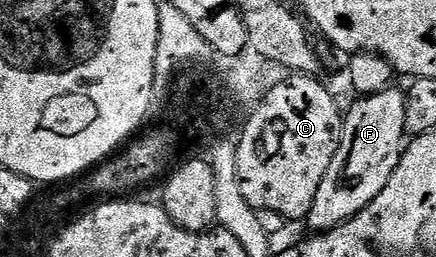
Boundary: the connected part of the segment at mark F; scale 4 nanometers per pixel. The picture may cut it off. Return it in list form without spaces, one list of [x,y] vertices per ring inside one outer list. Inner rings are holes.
[[[389,88],[377,94],[357,97],[357,102],[349,110],[347,107],[338,152],[334,152],[334,160],[330,160],[326,180],[322,180],[318,196],[314,196],[314,204],[306,219],[309,231],[323,232],[341,226],[346,220],[358,216],[358,212],[362,212],[362,208],[370,205],[374,196],[386,188],[400,155],[404,153],[404,96],[403,89]]]

